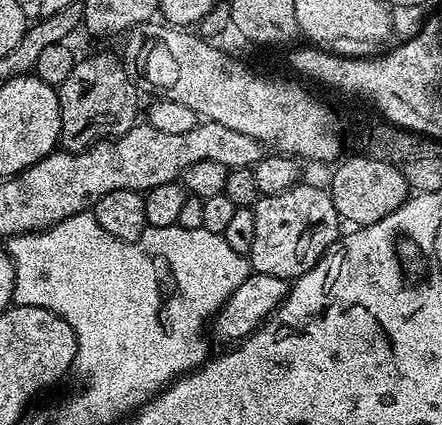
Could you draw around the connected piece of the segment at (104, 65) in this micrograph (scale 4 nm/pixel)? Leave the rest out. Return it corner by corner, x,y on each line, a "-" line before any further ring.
101,52
98,56
78,59
70,76
57,88
61,115
60,147
67,152
82,152
100,140
113,140
127,134
139,122
137,116
138,86
115,55

